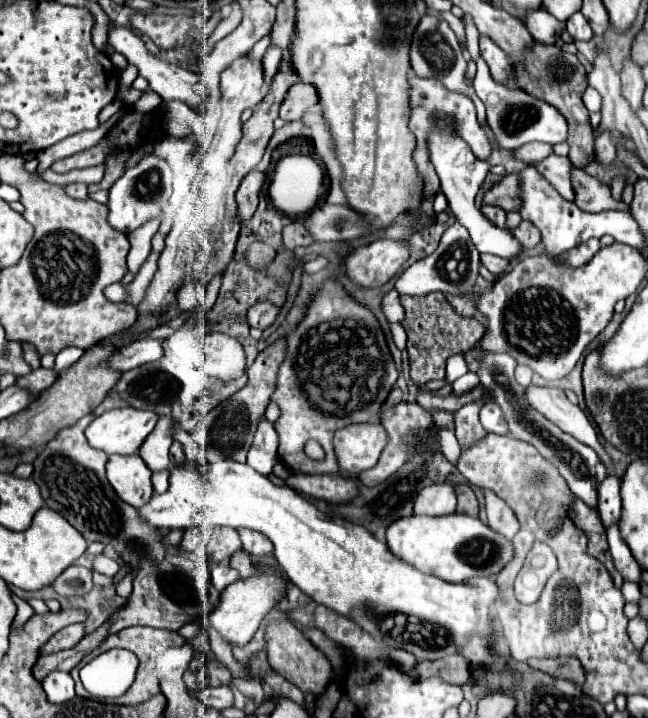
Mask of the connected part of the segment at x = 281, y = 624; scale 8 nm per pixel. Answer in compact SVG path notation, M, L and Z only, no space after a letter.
M285 620L269 622L263 638L265 638L267 660L275 672L285 676L289 682L299 686L303 692L321 694L325 690L329 682L329 674L331 674L331 664L291 622L285 622Z

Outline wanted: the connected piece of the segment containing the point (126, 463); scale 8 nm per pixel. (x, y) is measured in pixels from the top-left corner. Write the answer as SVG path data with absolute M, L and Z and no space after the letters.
M139 454L133 456L109 456L107 462L107 478L117 496L131 504L133 508L141 508L149 502L153 494L151 486L151 470L147 464L139 458Z

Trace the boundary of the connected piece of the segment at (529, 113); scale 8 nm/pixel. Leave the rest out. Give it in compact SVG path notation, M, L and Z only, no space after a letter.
M483 56L477 58L477 74L473 80L477 96L483 100L487 108L487 124L493 130L495 142L499 148L505 150L515 150L527 142L545 142L545 144L557 144L565 142L567 138L567 122L559 114L559 110L551 108L551 104L533 98L531 94L523 90L511 90L499 82L495 82L489 74L489 66L483 60Z

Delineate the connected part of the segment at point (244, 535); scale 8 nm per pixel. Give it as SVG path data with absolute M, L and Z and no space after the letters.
M239 530L239 538L243 544L243 550L247 550L253 556L267 556L273 552L273 546L263 534L255 534L253 530Z

